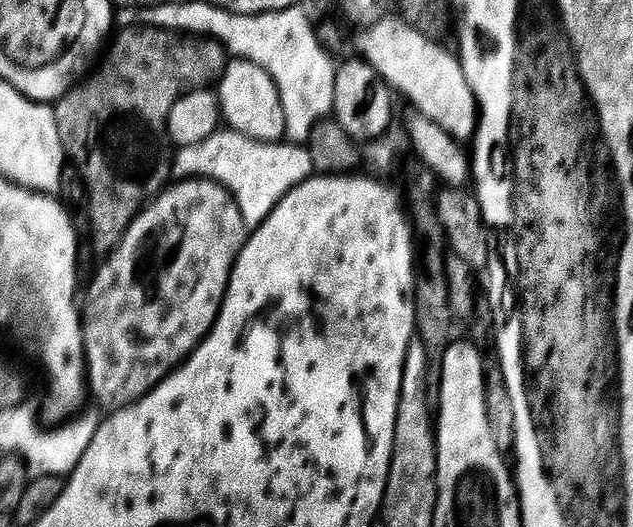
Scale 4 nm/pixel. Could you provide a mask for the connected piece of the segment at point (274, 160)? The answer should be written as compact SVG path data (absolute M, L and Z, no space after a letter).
M218 133L207 137L207 141L199 141L199 145L180 148L176 152L178 155L174 159L172 156L171 171L177 177L184 177L186 179L200 177L221 184L233 196L233 200L236 201L246 228L256 229L277 208L279 201L283 201L283 197L287 197L287 193L291 193L299 184L305 183L310 179L314 174L313 162L311 161L308 150L304 146L285 147L286 145L259 143L248 139L245 135L238 135L236 133L228 134Z

